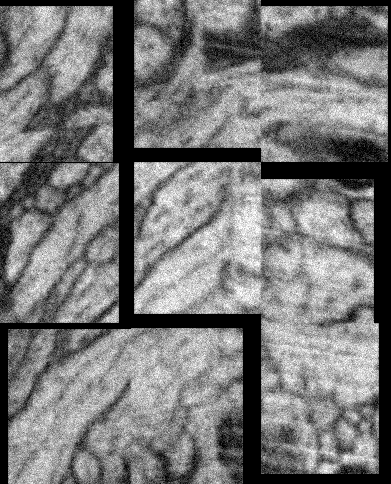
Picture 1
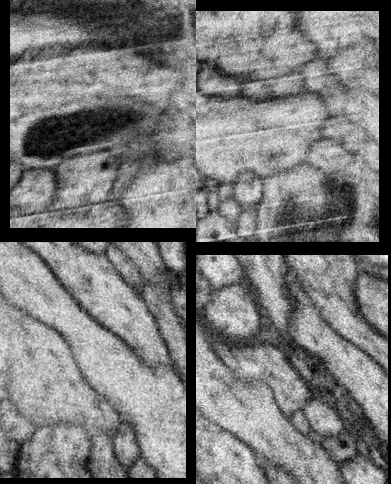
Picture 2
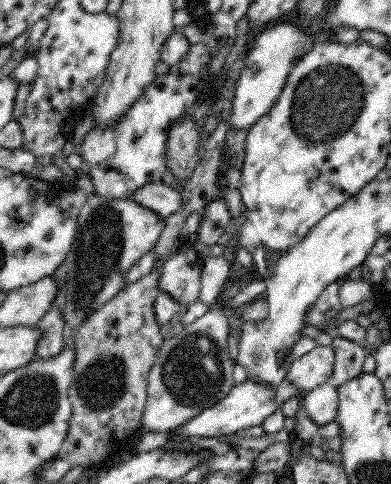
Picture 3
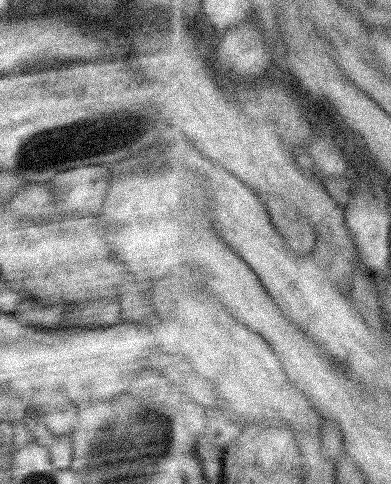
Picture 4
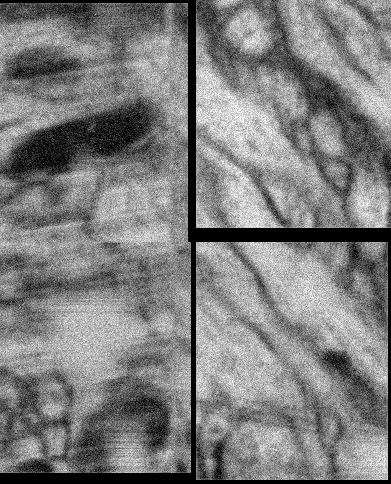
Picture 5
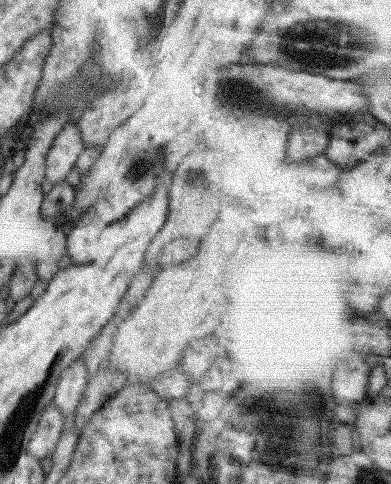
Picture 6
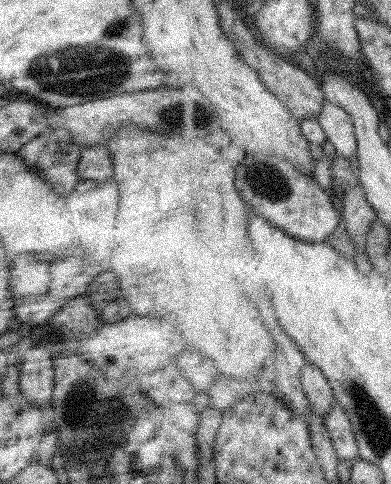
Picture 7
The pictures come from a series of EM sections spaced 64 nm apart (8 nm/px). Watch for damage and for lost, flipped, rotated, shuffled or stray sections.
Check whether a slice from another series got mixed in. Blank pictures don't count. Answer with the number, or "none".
3

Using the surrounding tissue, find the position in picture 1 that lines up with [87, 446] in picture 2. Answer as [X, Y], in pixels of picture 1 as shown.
[123, 456]

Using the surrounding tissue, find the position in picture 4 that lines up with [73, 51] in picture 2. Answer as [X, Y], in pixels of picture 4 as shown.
[64, 66]

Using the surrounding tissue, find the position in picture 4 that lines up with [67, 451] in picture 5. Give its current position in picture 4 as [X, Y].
[72, 462]

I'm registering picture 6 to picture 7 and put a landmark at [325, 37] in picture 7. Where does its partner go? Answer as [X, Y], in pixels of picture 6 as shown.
[76, 57]

